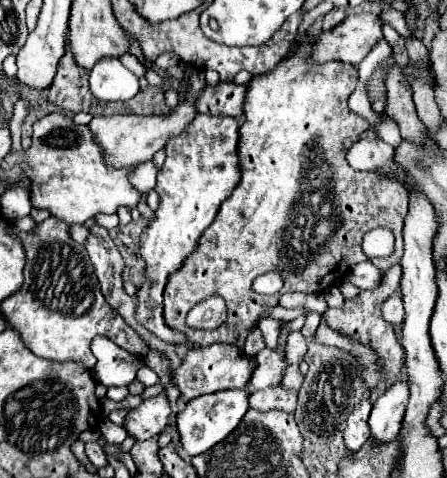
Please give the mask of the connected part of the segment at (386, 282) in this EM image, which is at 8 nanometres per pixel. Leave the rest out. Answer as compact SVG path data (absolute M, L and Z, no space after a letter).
M400 264L392 266L388 272L384 272L382 276L382 286L376 288L376 290L366 290L366 292L360 292L356 298L352 300L346 300L344 306L340 310L326 310L324 312L324 320L328 322L330 328L334 328L336 332L364 344L364 346L370 346L376 356L378 356L378 364L382 366L382 372L384 372L384 380L370 392L370 400L376 400L382 392L386 392L394 382L400 380L400 374L402 374L402 360L404 360L404 350L394 334L394 328L384 322L382 314L380 314L380 306L382 302L398 288L398 282L400 282L400 276L402 276L402 268Z

